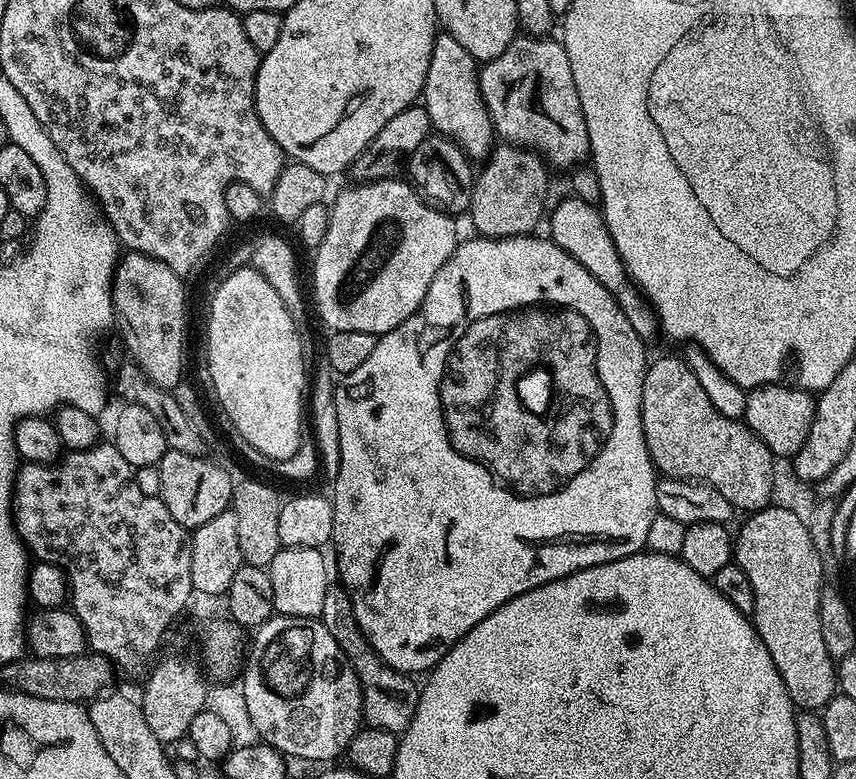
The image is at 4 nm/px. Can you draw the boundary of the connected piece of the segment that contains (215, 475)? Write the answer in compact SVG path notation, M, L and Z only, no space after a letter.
M169 450L160 459L158 467L162 478L159 498L166 506L166 510L170 510L174 522L178 522L186 529L194 530L210 522L210 518L229 511L234 476L231 476L222 465L211 464L204 456L191 456Z

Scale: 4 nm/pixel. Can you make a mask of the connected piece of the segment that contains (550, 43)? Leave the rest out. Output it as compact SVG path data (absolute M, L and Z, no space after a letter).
M517 35L516 39L510 42L510 46L506 46L501 56L487 61L479 69L480 89L492 119L495 135L501 141L539 152L553 169L572 170L583 165L591 157L590 130L586 130L582 102L578 102L578 90L574 86L570 58L566 58L563 43L559 39L548 39L552 38Z

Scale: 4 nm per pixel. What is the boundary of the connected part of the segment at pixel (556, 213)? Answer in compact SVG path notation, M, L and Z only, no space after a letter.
M571 194L565 196L565 200L553 212L551 209L547 217L546 228L548 224L549 230L552 231L549 232L550 239L562 250L566 250L570 258L574 258L574 262L580 262L582 266L586 266L586 270L590 270L590 274L594 274L594 278L598 278L602 286L606 286L606 290L620 303L626 318L630 318L630 326L634 326L634 334L638 334L645 342L651 341L651 336L657 335L658 332L656 313L629 280L624 263L620 261L620 255L608 233L604 213L595 204L582 202Z

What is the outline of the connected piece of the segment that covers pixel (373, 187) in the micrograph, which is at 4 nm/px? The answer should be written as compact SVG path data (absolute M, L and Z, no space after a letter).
M385 178L383 180L369 180L367 182L356 182L345 192L340 192L336 196L336 201L330 204L330 230L326 232L326 238L322 238L322 246L315 249L314 256L316 261L312 264L312 288L316 291L316 308L320 311L320 316L329 324L332 332L341 332L342 330L366 330L383 334L394 330L399 324L404 324L406 318L410 318L422 306L426 298L426 290L430 290L430 282L442 266L454 254L458 237L456 237L456 224L451 215L447 212L439 212L437 208L427 204L423 196L412 187L411 183L404 178Z

